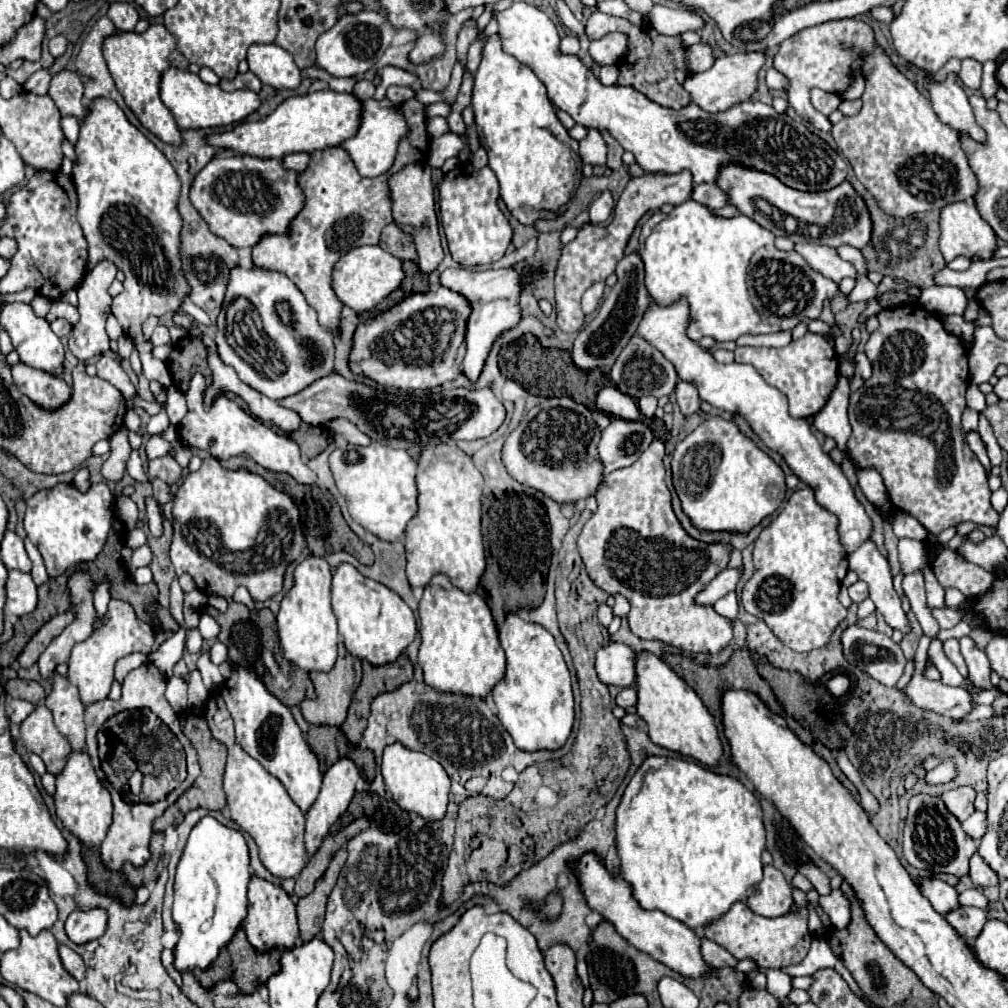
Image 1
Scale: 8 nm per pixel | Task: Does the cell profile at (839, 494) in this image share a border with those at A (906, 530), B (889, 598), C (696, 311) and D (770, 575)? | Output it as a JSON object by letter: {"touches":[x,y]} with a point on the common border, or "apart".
{"A":"apart","B":{"touches":[859,546]},"C":{"touches":[689,314]},"D":{"touches":[831,513]}}

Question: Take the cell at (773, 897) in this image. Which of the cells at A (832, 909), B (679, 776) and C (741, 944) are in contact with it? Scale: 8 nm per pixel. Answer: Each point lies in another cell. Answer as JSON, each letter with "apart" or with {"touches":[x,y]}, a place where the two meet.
{"A":"apart","B":{"touches":[756,885]},"C":{"touches":[764,915]}}

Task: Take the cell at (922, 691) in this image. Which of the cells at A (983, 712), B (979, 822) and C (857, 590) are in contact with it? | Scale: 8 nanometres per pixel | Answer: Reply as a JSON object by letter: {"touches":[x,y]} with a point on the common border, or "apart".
{"A":{"touches":[966,713]},"B":"apart","C":"apart"}

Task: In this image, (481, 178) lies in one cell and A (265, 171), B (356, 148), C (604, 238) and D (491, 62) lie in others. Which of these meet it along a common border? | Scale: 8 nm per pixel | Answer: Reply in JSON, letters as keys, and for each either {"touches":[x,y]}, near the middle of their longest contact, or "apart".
{"A":"apart","B":"apart","C":"apart","D":{"touches":[497,180]}}

